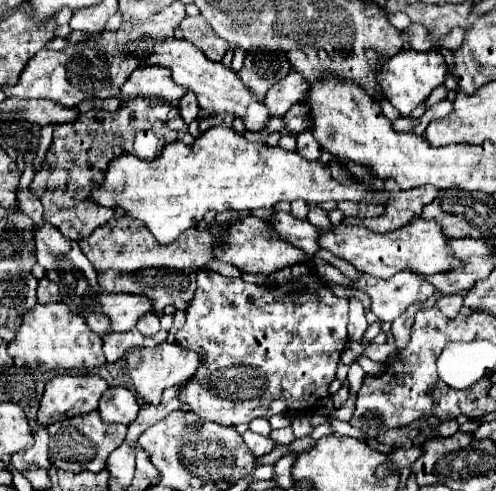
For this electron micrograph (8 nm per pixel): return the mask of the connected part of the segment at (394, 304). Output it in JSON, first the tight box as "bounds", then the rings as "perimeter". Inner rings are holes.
{"bounds":[356,270,436,322],"perimeter":[[[408,270],[394,274],[394,278],[382,280],[370,274],[360,274],[356,288],[364,290],[371,299],[371,311],[383,322],[393,322],[414,302],[426,302],[436,290]]]}

